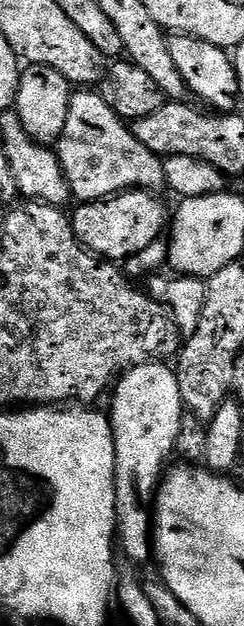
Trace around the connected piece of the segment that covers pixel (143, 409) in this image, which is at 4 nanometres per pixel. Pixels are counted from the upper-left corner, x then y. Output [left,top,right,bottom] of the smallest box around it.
[107,362,187,562]

